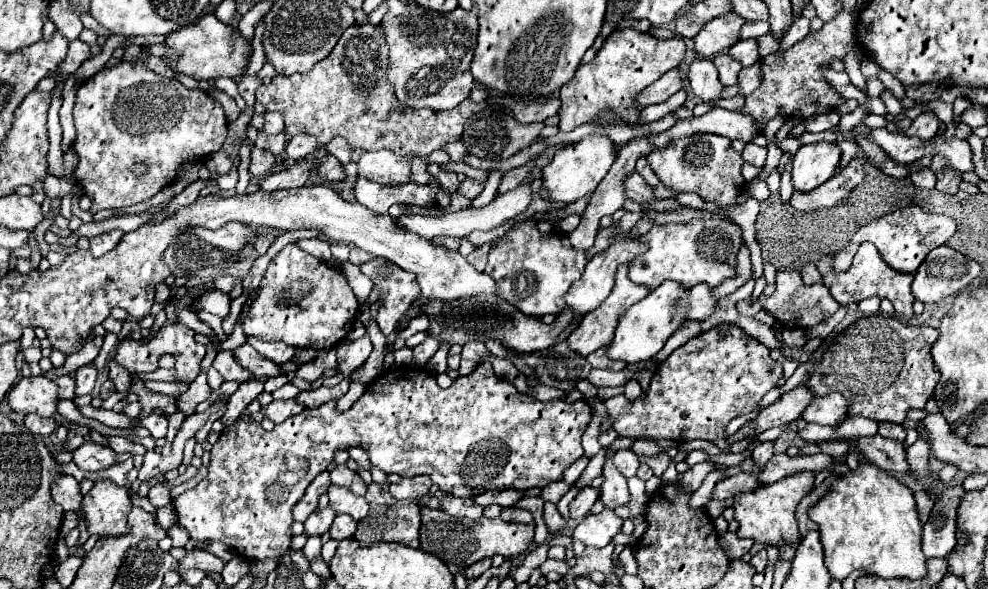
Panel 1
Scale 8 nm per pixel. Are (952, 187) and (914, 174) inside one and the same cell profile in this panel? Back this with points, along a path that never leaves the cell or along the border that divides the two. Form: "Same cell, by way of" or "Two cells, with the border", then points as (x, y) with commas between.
Two cells, with the border (930, 166), (933, 170), (933, 173), (935, 173), (936, 175), (935, 188)

